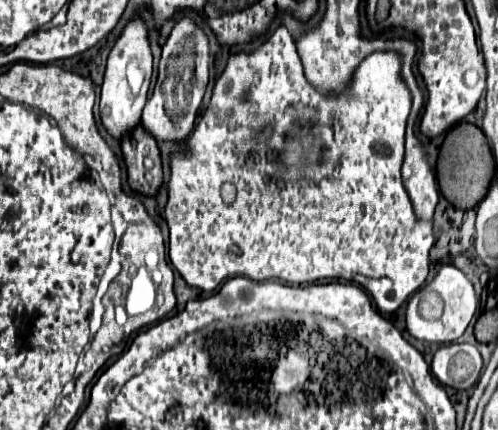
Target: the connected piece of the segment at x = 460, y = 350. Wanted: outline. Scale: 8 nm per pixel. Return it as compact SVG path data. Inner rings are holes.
M446 344L436 350L430 368L442 386L466 390L478 382L482 358L472 344Z

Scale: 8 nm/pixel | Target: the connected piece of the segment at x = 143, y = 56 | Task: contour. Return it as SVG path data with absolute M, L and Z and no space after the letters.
M134 16L122 30L120 38L116 40L114 48L110 50L104 84L102 84L102 96L100 96L100 118L106 130L122 138L134 122L140 122L142 106L146 104L146 92L150 86L153 71L153 56L148 40L148 28L142 16Z

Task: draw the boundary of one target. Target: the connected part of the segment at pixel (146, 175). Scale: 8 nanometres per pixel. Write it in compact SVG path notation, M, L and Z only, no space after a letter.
M138 124L122 138L122 152L128 168L130 188L154 196L162 184L162 162L154 136L148 134L142 124Z

